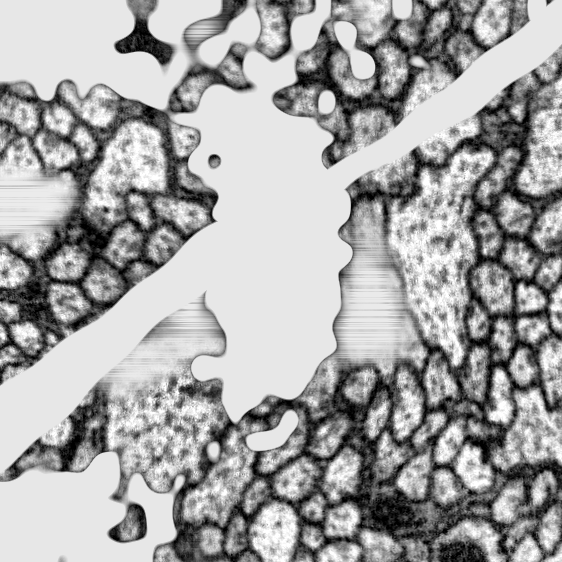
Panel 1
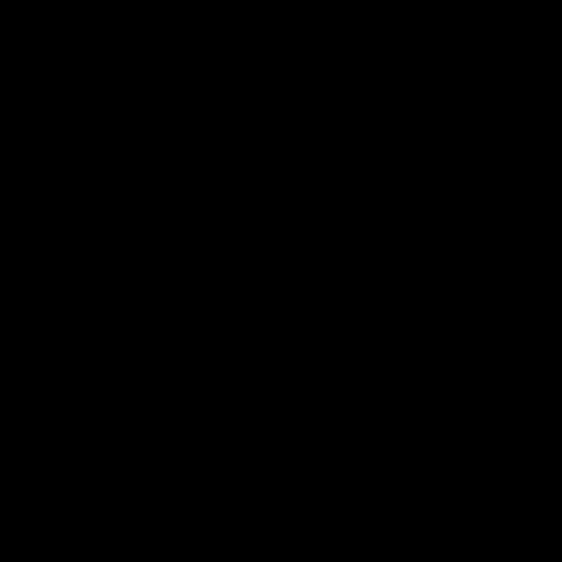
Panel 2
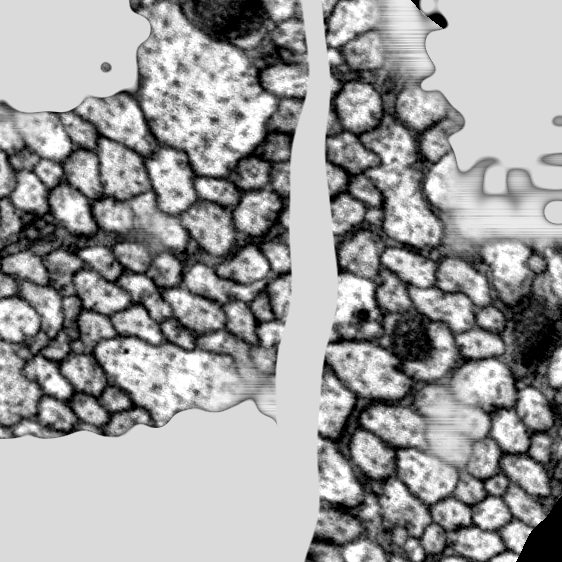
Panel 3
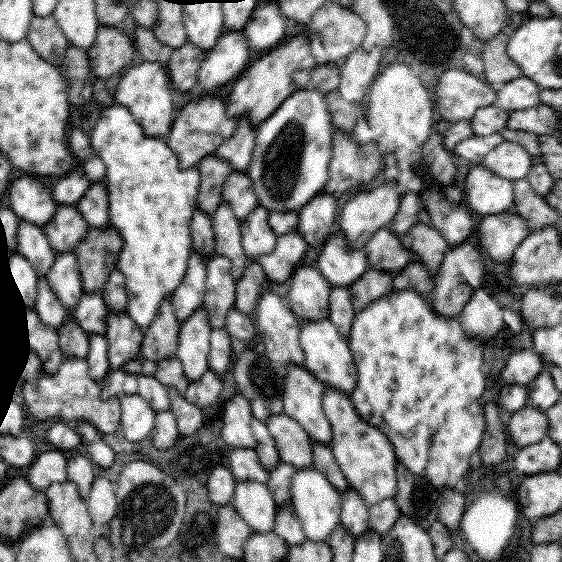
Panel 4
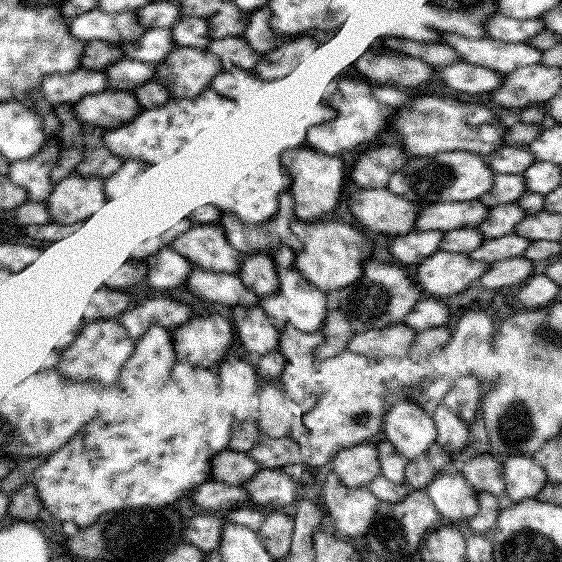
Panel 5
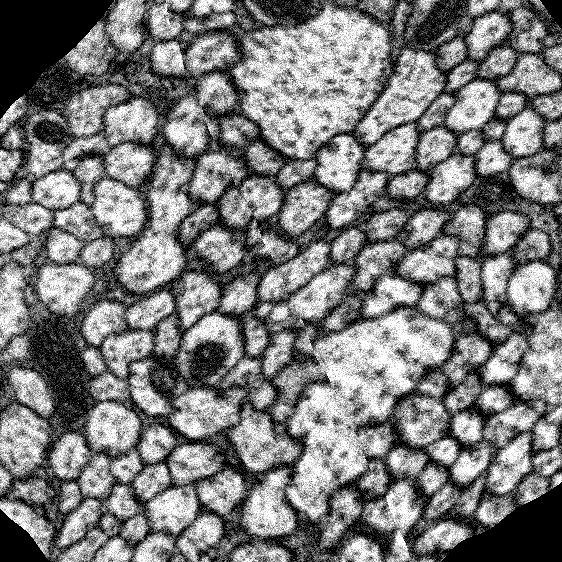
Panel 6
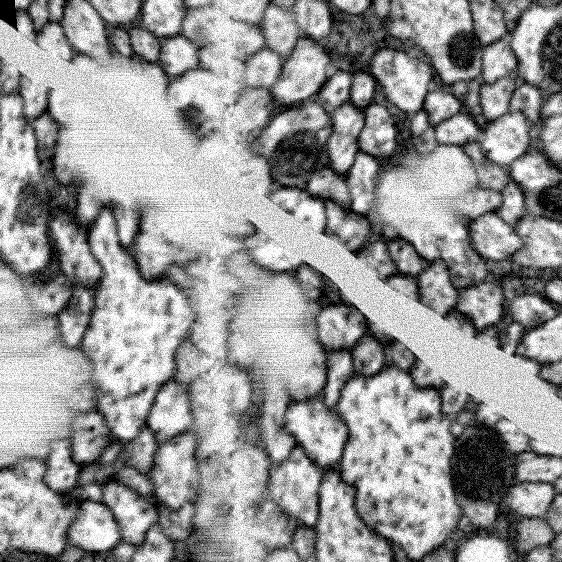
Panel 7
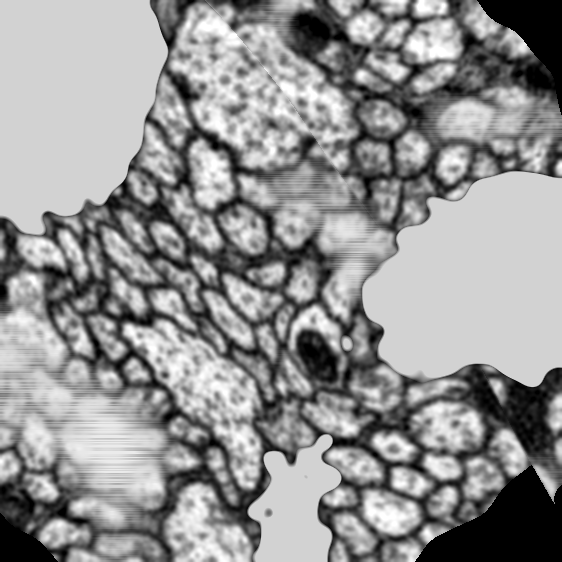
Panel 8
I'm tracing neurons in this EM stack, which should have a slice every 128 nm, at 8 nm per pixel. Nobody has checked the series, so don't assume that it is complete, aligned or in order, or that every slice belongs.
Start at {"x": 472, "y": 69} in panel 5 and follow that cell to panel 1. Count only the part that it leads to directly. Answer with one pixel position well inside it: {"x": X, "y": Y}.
{"x": 491, "y": 23}

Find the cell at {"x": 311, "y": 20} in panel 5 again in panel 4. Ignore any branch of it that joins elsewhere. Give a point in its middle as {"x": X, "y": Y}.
{"x": 24, "y": 102}

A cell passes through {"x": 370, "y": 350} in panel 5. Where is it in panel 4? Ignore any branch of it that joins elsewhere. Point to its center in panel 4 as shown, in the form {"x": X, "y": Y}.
{"x": 344, "y": 31}

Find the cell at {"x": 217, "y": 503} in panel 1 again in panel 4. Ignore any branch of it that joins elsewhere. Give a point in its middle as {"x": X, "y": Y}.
{"x": 367, "y": 460}

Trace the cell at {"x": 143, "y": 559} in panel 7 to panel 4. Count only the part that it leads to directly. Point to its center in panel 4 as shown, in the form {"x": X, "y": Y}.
{"x": 189, "y": 416}

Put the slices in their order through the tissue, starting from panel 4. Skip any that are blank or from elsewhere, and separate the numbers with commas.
4, 1, 8, 6, 3, 7, 5

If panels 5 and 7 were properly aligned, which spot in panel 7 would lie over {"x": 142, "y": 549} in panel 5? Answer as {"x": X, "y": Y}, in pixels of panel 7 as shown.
{"x": 491, "y": 470}

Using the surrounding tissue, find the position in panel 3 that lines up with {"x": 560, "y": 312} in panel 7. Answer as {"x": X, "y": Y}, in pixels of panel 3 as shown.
{"x": 374, "y": 30}

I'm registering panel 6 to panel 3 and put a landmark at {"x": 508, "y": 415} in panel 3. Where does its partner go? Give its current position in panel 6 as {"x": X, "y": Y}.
{"x": 104, "y": 449}

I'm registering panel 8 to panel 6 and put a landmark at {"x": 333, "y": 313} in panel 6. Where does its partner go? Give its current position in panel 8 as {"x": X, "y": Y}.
{"x": 208, "y": 322}

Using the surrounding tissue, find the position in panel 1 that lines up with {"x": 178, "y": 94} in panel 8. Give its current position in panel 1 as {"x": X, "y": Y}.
{"x": 211, "y": 470}

